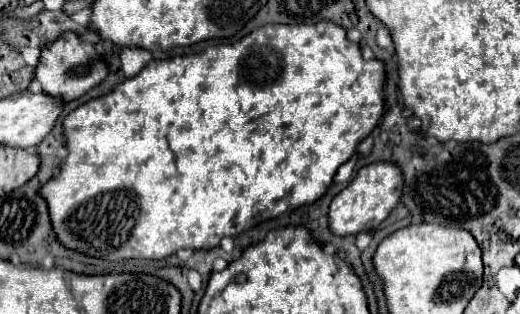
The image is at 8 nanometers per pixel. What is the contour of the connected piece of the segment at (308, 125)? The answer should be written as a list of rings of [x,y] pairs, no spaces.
[[[333,22],[299,26],[261,26],[235,44],[211,46],[205,52],[193,56],[151,60],[137,76],[127,78],[113,92],[89,100],[65,116],[63,134],[69,154],[61,164],[59,174],[55,174],[47,184],[39,188],[39,196],[47,202],[53,234],[61,246],[109,262],[163,260],[181,248],[211,250],[219,246],[221,238],[225,236],[235,238],[247,228],[275,218],[289,208],[313,204],[327,192],[337,168],[355,154],[357,144],[375,130],[377,120],[383,116],[383,84],[383,62],[375,58],[369,62],[363,60],[359,44],[349,42],[343,26],[335,26]]]

